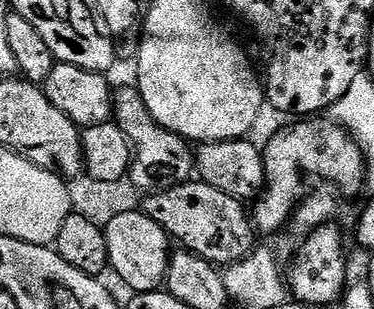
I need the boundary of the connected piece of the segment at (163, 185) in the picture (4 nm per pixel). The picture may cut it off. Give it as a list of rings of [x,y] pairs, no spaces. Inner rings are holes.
[[[129,84],[115,91],[112,108],[114,121],[122,128],[132,146],[132,165],[130,182],[145,195],[157,194],[189,181],[194,174],[194,150],[185,139],[170,132],[154,116],[150,116],[150,108],[146,108],[146,100],[142,100],[139,89]]]

